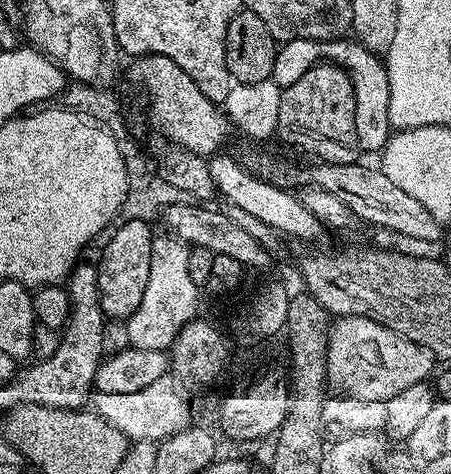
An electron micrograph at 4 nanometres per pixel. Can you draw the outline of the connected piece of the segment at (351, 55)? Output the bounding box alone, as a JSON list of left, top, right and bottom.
[274,37,392,152]

